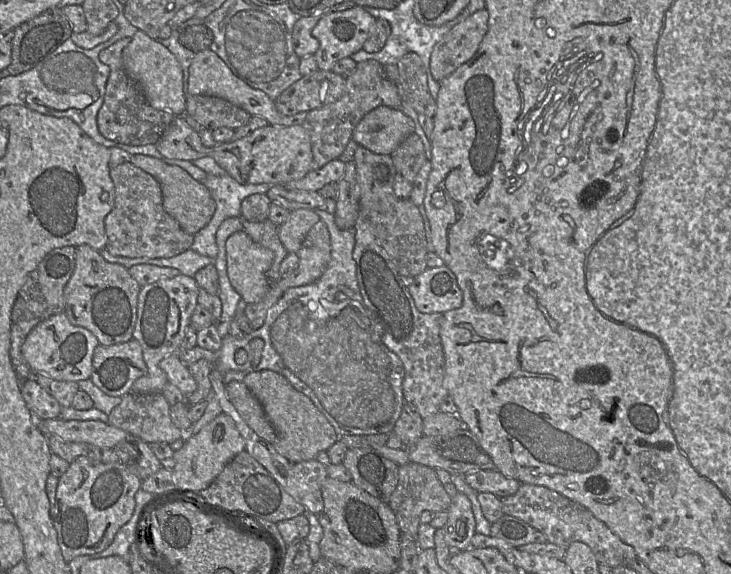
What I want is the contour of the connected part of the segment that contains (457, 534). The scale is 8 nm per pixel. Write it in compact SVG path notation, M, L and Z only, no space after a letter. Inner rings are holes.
M457 492L451 498L447 513L448 520L442 529L448 547L459 551L472 547L471 540L476 533L476 521L469 498L465 494Z

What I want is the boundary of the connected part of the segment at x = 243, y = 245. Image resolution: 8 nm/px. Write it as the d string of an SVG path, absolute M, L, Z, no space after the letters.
M244 230L235 232L227 238L227 275L231 285L240 294L245 304L260 301L269 291L272 281L267 278L267 271L271 268L273 259L273 251L254 242Z

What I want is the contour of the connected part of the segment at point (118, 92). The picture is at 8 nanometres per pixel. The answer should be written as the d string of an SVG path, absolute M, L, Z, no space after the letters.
M122 38L102 50L99 60L110 67L104 101L97 114L98 130L107 139L130 146L156 144L174 119L168 110L153 108L146 100L138 85L125 72L122 53L131 38Z

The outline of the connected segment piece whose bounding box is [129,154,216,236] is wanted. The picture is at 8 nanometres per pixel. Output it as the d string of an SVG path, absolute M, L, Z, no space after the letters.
M144 154L131 155L129 162L158 181L165 211L176 220L184 232L194 236L209 223L215 213L215 201L206 186L195 180L187 171L179 166L167 164L160 158Z

